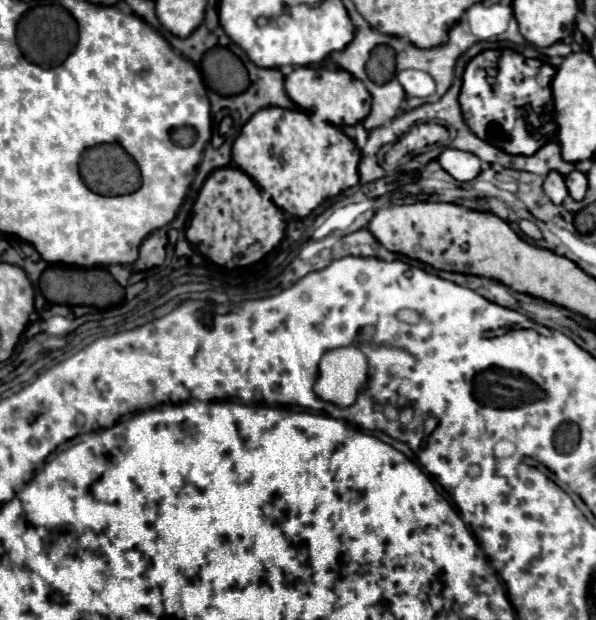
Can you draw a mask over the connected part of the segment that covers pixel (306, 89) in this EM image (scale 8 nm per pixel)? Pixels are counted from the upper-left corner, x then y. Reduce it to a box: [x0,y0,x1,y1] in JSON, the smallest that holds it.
[286,67,370,127]

